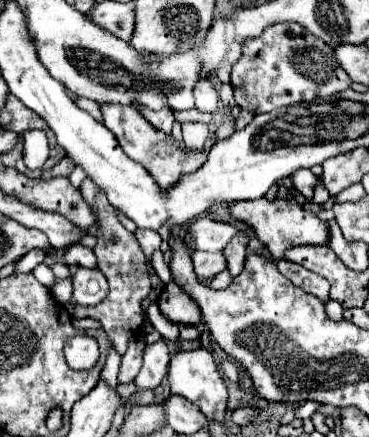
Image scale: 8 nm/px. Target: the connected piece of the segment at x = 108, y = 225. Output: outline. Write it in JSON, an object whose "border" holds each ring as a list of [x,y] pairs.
{"border":[[[84,179],[80,193],[96,215],[96,225],[98,225],[96,239],[98,241],[96,241],[96,247],[94,247],[94,255],[98,259],[98,269],[106,275],[106,279],[110,283],[110,291],[108,291],[106,299],[98,305],[92,305],[92,307],[76,305],[72,317],[76,317],[76,319],[82,319],[82,317],[98,319],[102,323],[102,329],[110,337],[112,345],[116,347],[116,351],[120,355],[124,355],[128,341],[140,333],[140,327],[142,327],[140,303],[146,299],[146,295],[150,291],[150,281],[148,281],[148,273],[146,273],[146,265],[144,265],[144,253],[142,253],[134,233],[130,233],[118,221],[114,207],[108,203],[106,195],[102,195],[102,189],[98,185],[90,183],[90,179]]]}

